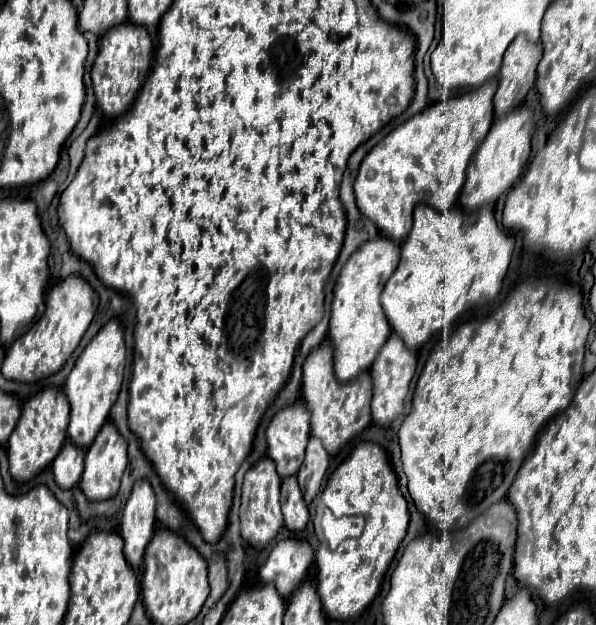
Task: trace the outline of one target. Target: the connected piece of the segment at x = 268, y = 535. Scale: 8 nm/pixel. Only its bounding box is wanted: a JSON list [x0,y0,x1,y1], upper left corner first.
[240,457,284,549]

